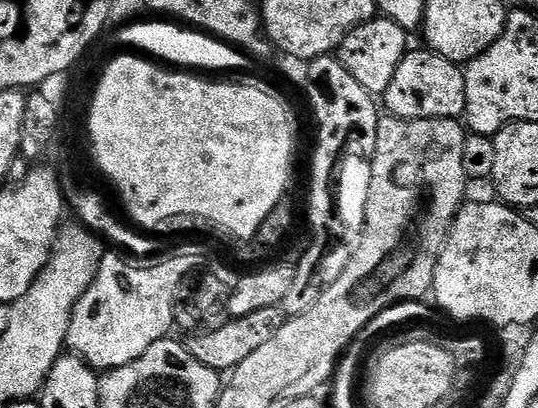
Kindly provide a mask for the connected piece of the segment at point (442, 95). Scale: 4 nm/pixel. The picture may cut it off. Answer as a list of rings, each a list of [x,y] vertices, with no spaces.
[[[427,47],[405,53],[382,95],[382,105],[393,117],[402,119],[460,119],[466,111],[466,79],[457,62]]]

